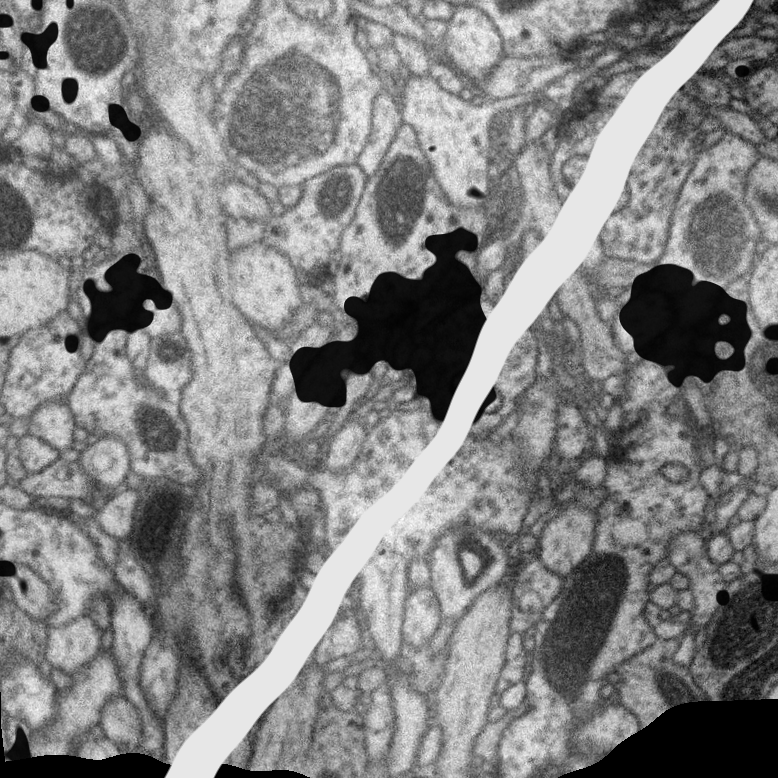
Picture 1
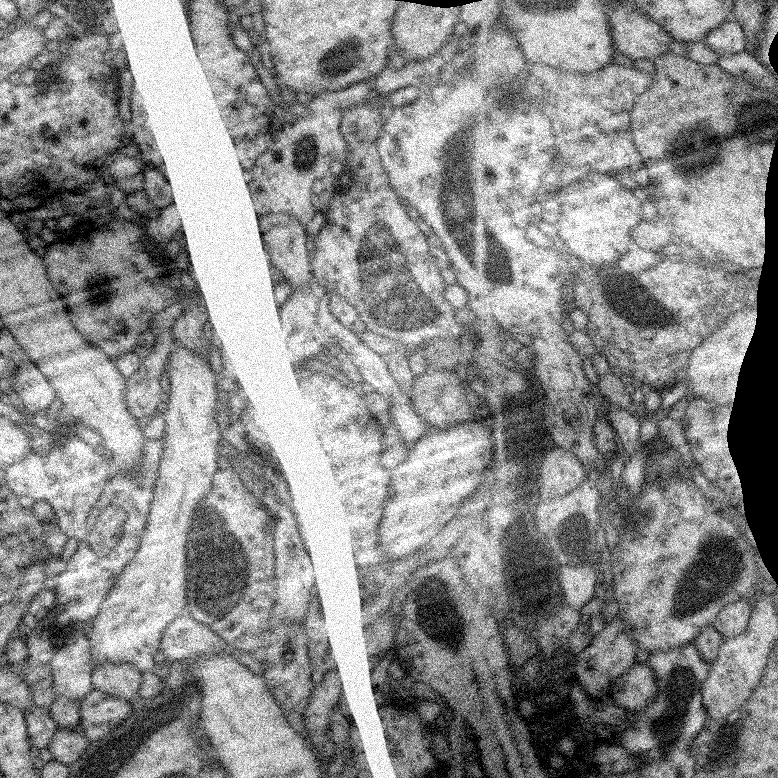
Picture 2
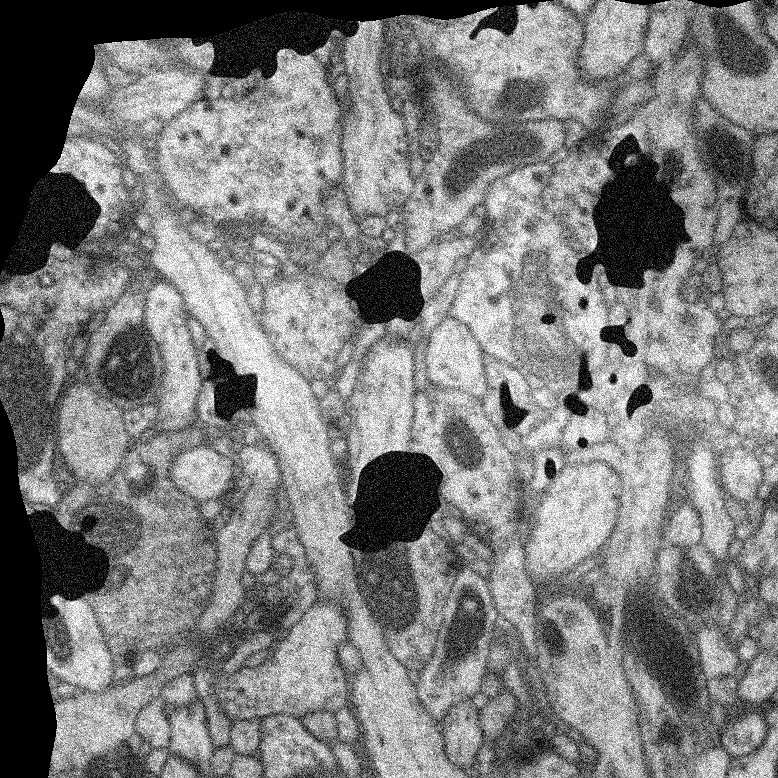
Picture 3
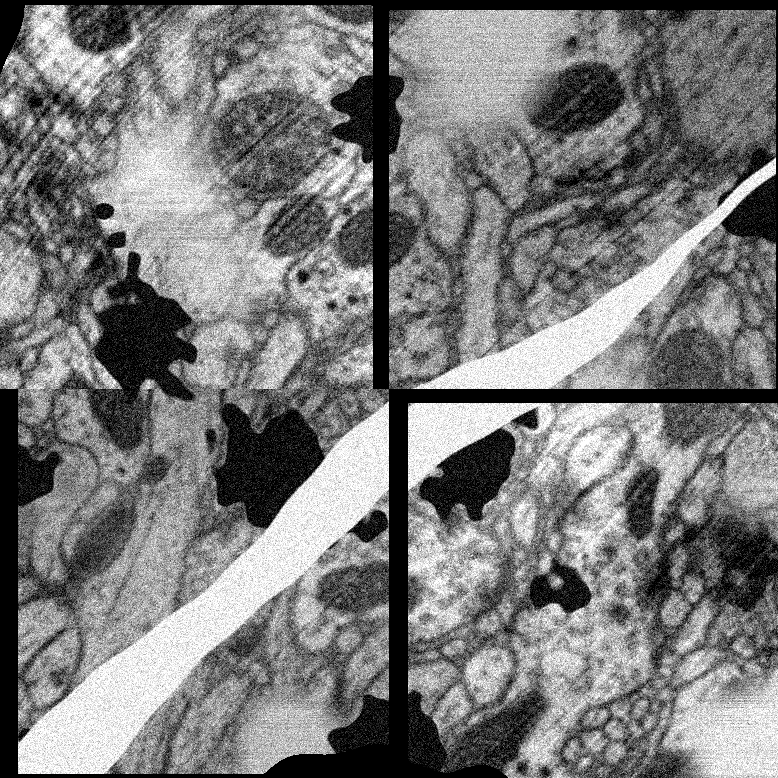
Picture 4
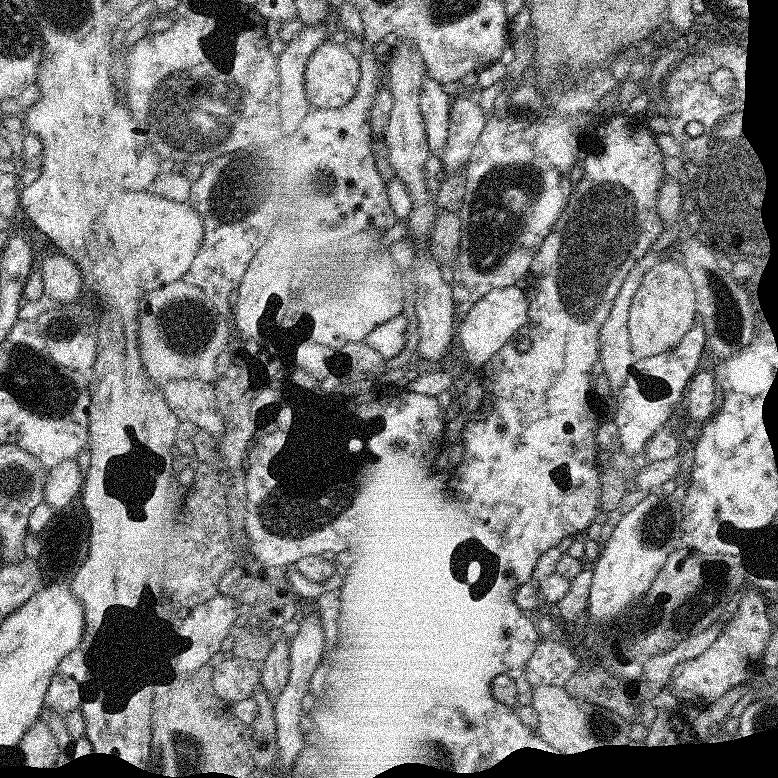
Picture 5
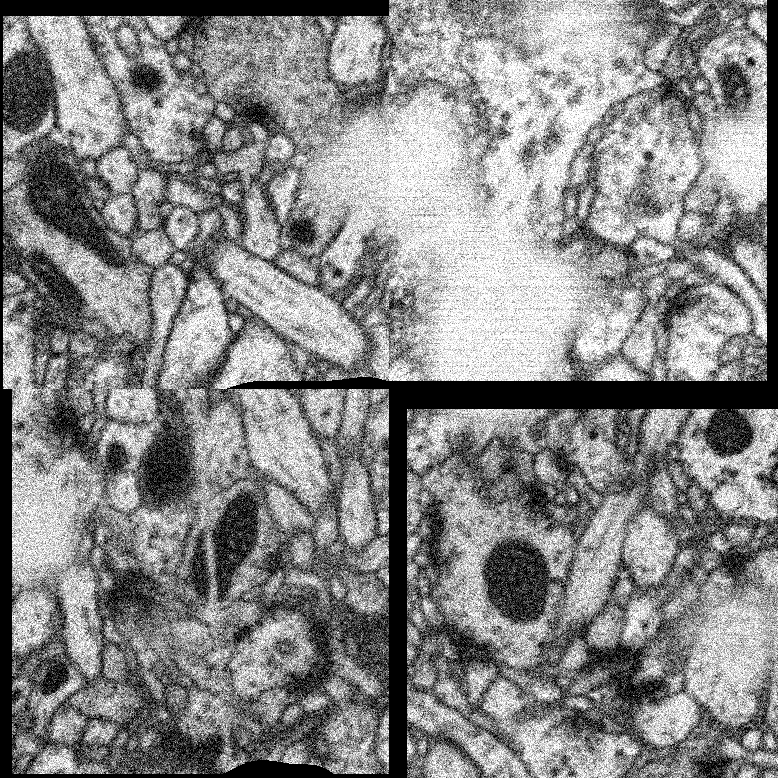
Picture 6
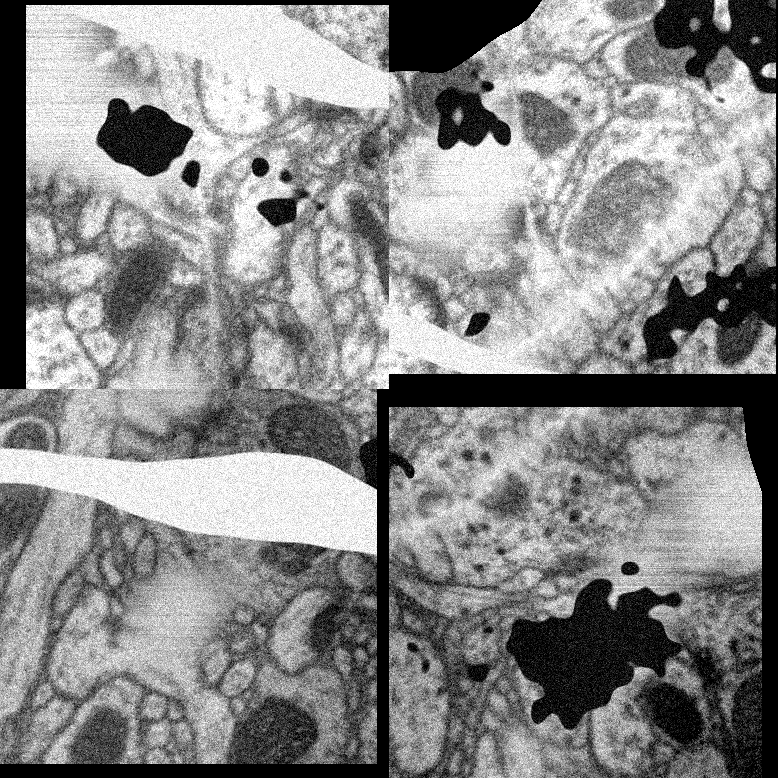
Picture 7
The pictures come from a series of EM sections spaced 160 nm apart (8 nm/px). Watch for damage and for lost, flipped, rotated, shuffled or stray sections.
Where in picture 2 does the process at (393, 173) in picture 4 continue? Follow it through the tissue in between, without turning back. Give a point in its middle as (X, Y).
(304, 327)

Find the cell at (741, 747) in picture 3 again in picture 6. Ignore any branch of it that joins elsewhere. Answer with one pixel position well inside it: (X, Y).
(30, 617)

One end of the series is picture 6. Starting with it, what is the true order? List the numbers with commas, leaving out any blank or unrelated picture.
6, 2, 3, 7, 1, 4, 5

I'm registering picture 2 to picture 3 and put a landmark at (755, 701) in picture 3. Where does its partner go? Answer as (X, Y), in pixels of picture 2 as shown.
(625, 637)

